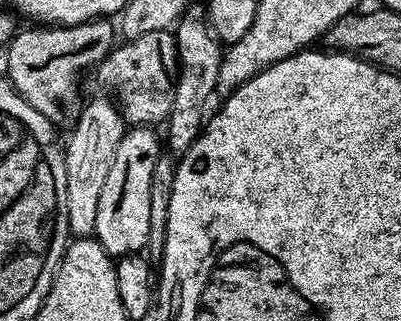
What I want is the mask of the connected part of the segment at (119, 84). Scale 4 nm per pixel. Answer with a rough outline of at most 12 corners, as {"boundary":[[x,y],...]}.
{"boundary":[[170,31],[112,48],[99,80],[131,126],[173,106],[179,51]]}

